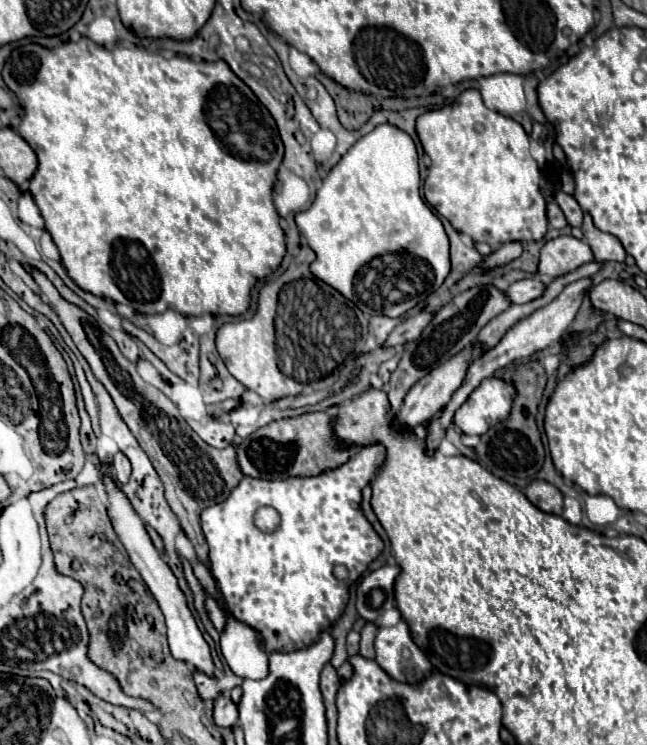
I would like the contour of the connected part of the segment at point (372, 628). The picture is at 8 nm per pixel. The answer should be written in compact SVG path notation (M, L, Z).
M367 623L361 631L361 653L367 659L375 659L375 649L373 649L375 635L377 635L377 625L375 623Z

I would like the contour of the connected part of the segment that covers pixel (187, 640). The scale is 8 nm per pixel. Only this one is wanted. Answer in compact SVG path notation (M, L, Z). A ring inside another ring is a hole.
M95 459L95 463L97 463L97 469L99 469L99 477L101 477L103 491L105 491L105 495L107 495L107 515L109 515L109 519L111 519L111 523L113 523L113 529L115 529L115 533L119 535L121 543L125 545L125 549L127 549L127 553L129 553L129 557L131 557L131 563L135 565L135 569L137 569L137 571L141 573L141 577L145 579L145 583L147 583L149 591L153 593L153 597L159 601L159 607L161 607L161 611L163 611L163 615L165 615L165 621L167 621L167 637L169 637L169 647L171 647L171 653L173 653L173 657L175 657L175 659L179 659L179 661L191 663L195 669L199 669L199 671L203 671L205 675L213 677L213 673L215 673L215 665L213 665L211 649L209 649L207 641L203 639L203 633L199 631L199 627L197 627L197 623L195 623L195 617L193 617L191 609L187 607L187 599L185 599L183 591L181 591L181 589L179 589L179 585L177 585L177 577L173 575L171 567L169 567L169 565L163 561L161 553L155 549L155 545L153 545L151 537L149 537L149 535L147 535L147 531L145 531L145 523L143 523L143 521L139 519L139 515L135 513L133 505L129 503L127 495L123 493L123 487L117 483L113 467L111 467L109 463L99 463L97 459Z

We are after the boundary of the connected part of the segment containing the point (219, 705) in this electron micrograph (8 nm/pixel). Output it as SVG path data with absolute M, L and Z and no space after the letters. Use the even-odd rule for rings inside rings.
M219 695L215 699L215 707L213 707L213 719L219 727L233 727L235 721L239 719L237 707L231 699L225 699L223 695Z

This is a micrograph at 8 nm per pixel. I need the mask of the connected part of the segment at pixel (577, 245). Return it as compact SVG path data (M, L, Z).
M559 235L541 247L541 263L537 273L555 279L589 261L593 261L593 251L583 239Z

